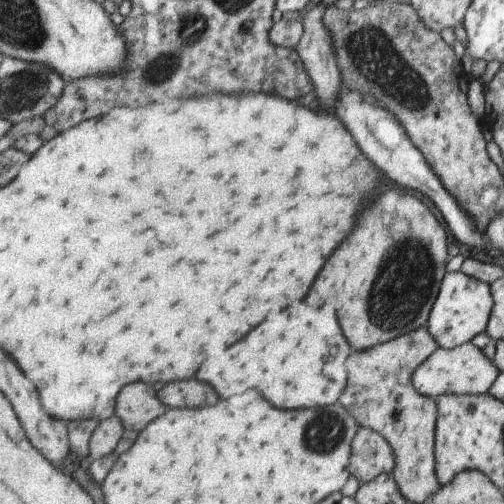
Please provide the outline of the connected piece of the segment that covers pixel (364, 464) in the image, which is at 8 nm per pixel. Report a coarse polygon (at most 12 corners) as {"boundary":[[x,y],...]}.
{"boundary":[[377,431],[355,434],[349,472],[359,484],[392,473],[393,448]]}

